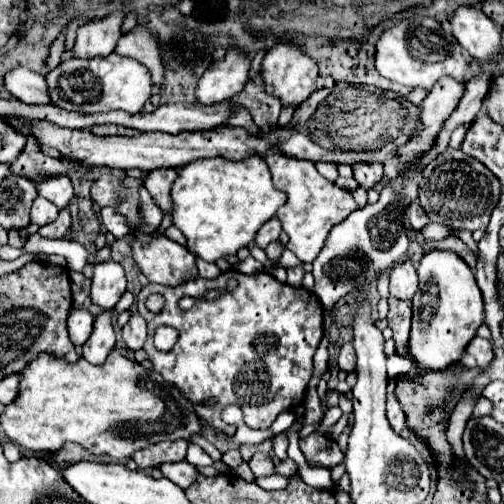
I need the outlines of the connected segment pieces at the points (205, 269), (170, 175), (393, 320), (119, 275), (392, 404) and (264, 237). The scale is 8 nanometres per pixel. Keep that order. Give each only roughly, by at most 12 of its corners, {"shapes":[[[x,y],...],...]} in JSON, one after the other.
{"shapes":[[[196,258],[198,274],[216,278],[220,268],[216,264]],[[174,168],[152,170],[144,180],[156,206],[172,214],[170,188],[178,172]],[[388,298],[388,326],[394,332],[396,350],[406,352],[412,304]],[[118,262],[94,268],[92,302],[112,310],[126,292]],[[394,392],[388,394],[388,420],[396,432],[404,428],[406,416]],[[272,218],[258,230],[254,242],[266,248],[278,240],[280,220]]]}

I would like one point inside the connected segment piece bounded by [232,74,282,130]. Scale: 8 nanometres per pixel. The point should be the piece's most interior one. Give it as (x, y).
(264, 108)

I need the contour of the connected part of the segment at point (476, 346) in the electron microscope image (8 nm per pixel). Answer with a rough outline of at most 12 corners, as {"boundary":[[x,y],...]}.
{"boundary":[[476,336],[462,356],[466,368],[486,368],[494,358],[490,340]]}

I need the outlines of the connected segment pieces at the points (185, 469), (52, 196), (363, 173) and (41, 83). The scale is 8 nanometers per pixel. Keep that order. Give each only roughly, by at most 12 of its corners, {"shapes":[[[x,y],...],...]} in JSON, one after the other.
{"shapes":[[[186,460],[162,464],[158,470],[180,488],[196,480],[198,470]],[[68,176],[42,178],[38,194],[68,208],[74,188]],[[354,164],[360,186],[372,188],[382,176],[382,164]],[[24,66],[4,86],[24,104],[52,104],[46,80]]]}

